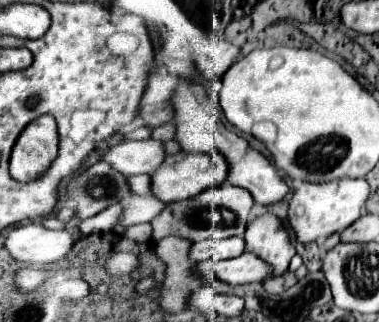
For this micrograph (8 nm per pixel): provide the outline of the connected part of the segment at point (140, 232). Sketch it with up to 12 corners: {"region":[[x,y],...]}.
{"region":[[149,223],[131,225],[125,231],[125,237],[135,243],[151,239]]}

